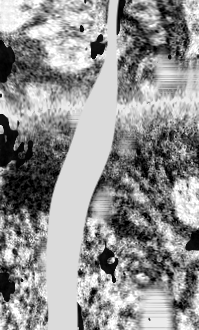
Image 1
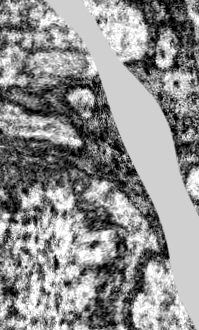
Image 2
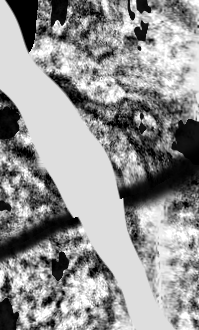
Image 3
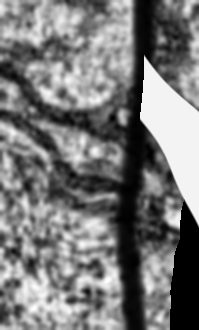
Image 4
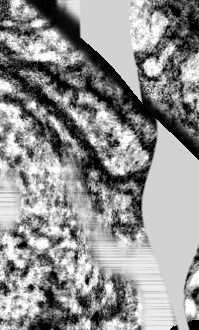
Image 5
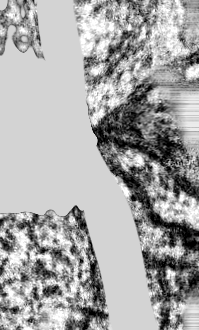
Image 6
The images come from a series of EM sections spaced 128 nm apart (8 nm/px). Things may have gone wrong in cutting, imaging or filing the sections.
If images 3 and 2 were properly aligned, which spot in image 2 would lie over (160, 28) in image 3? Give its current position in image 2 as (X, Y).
(115, 0)

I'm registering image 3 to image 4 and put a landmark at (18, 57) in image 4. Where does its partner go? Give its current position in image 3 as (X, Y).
(66, 59)

